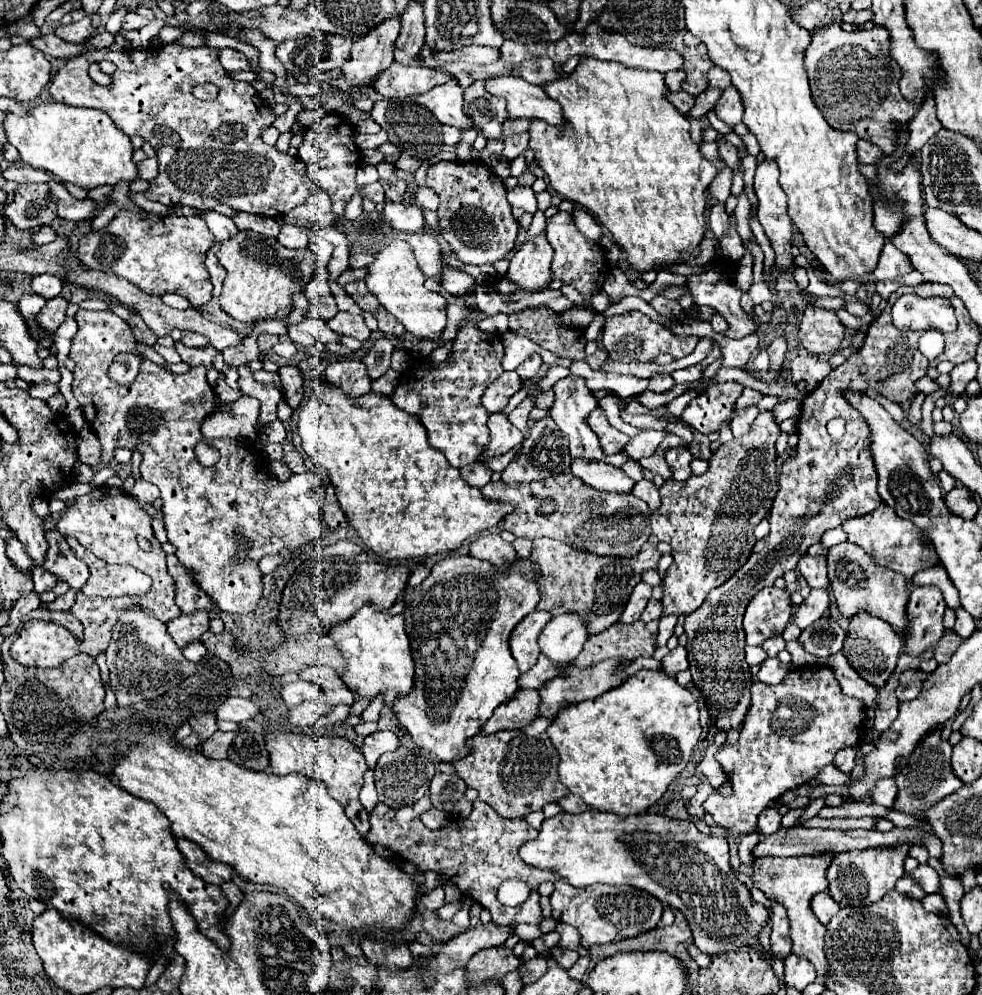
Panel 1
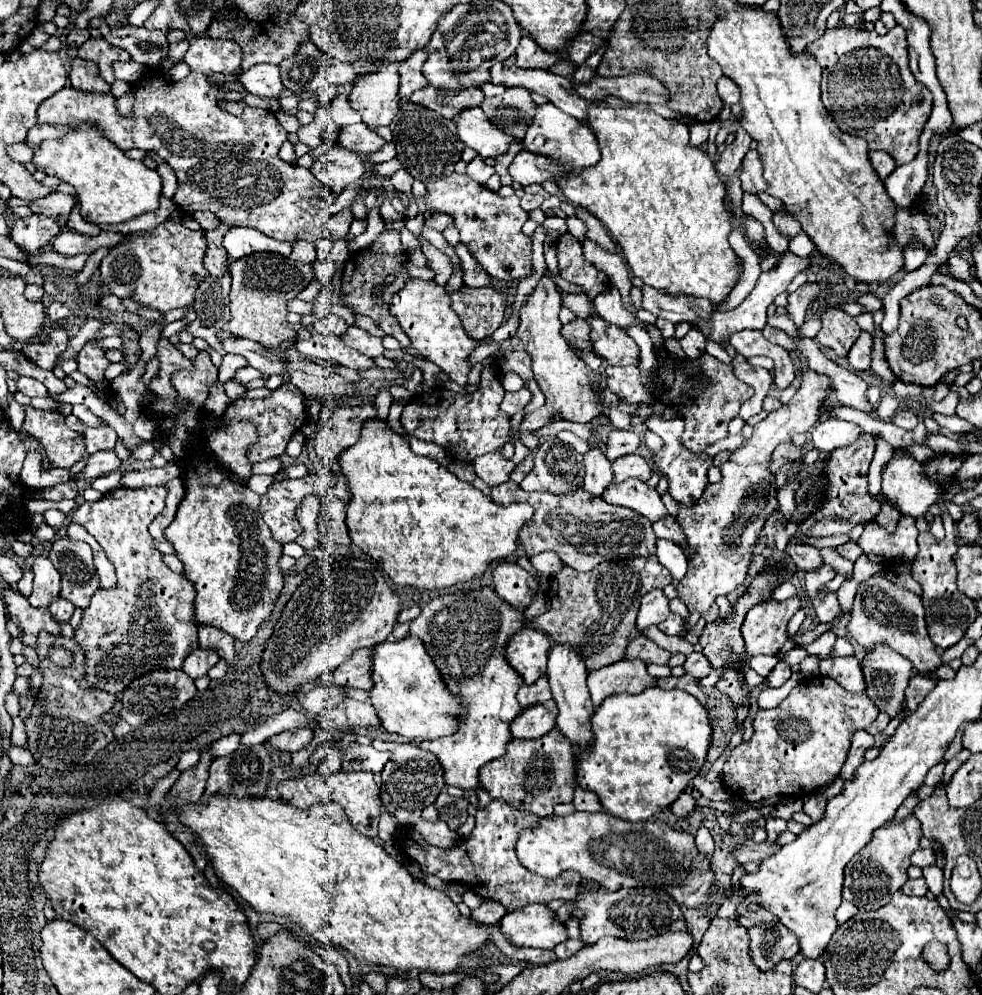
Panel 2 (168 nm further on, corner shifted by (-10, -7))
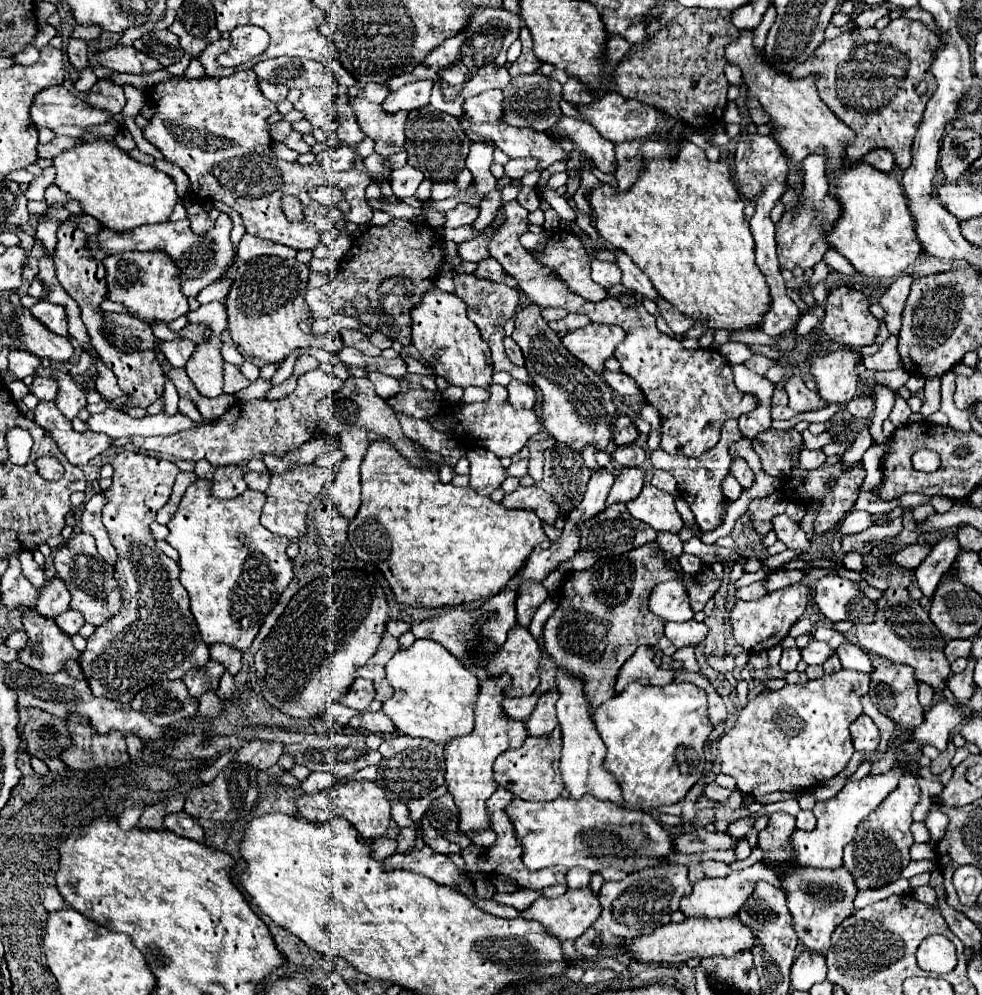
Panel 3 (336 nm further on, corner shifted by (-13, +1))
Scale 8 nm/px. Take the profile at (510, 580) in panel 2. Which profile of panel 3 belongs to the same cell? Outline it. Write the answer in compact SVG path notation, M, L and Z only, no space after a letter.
M528 581L522 585L520 589L520 595L516 599L516 617L518 617L518 625L522 627L528 627L532 617L534 617L534 611L548 599L548 591L542 583L534 583L534 581Z

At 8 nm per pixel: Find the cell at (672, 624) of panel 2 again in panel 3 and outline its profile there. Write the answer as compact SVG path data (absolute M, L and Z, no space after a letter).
M694 619L686 623L672 623L672 621L666 623L666 637L672 641L676 649L688 647L688 645L696 647L706 639L706 635L708 635L708 627Z

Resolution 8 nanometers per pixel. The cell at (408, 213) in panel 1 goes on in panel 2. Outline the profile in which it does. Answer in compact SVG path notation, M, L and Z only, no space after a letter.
M433 213L429 219L425 219L425 225L431 229L437 229L437 231L443 231L451 221L453 219L447 213Z

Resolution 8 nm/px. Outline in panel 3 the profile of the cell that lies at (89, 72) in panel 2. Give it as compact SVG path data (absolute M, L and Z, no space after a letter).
M96 83L88 91L88 101L94 109L106 109L110 115L118 115L126 105L122 87L114 83Z

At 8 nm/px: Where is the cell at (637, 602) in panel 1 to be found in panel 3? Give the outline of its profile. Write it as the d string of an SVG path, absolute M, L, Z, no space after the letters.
M676 579L656 585L650 595L650 611L666 621L678 623L690 621L694 617L694 611L688 603L688 591Z

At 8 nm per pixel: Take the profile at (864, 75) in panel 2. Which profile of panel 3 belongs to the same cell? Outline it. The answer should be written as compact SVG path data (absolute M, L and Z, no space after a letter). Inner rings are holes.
M906 17L890 21L884 29L852 29L822 47L794 69L792 79L816 75L816 89L828 109L854 131L854 141L846 143L846 157L860 161L872 149L888 149L896 165L904 171L912 161L912 141L922 123L922 113L936 89L930 73L930 57L942 41L920 21ZM920 81L928 81L924 95L916 93Z

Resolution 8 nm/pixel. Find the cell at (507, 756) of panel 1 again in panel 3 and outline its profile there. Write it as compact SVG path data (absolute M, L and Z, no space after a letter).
M556 727L550 735L542 737L528 737L520 749L510 749L498 757L494 763L494 779L500 787L510 789L516 797L526 801L554 801L560 797L564 783L558 773L560 763L560 749L562 749L562 735L560 727Z

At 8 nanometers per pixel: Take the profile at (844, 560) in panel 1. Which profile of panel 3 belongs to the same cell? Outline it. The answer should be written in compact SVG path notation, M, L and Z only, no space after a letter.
M878 601L876 607L878 607L876 623L856 627L858 645L866 651L874 651L874 653L890 659L892 663L910 665L920 683L926 683L932 689L944 691L948 687L946 681L948 681L948 673L950 673L950 663L944 657L946 643L944 643L942 633L938 633L938 629L930 621L928 611L918 601L900 603L896 607L892 607L884 601Z

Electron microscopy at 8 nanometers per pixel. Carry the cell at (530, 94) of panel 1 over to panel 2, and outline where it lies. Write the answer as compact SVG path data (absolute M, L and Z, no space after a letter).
M549 101L537 105L533 123L525 133L523 145L527 151L551 155L553 159L567 161L569 167L589 167L589 165L595 165L601 157L593 131L583 121L575 121L575 117L563 113L557 105L551 105Z

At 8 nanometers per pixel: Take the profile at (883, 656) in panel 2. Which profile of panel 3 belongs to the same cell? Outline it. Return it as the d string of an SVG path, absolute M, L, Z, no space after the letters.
M888 661L886 667L874 669L868 695L878 711L902 729L914 729L924 721L924 709L918 703L918 681L910 667Z

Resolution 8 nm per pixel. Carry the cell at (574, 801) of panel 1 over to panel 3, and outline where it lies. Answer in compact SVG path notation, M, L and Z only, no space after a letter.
M558 669L558 677L556 677L556 687L560 691L560 699L556 703L556 711L558 711L558 723L562 729L562 759L560 759L560 775L564 781L564 787L570 791L572 797L580 799L582 795L590 793L598 799L608 799L616 805L624 805L622 799L622 789L616 781L616 777L612 773L608 773L602 763L606 757L606 747L602 745L602 739L594 727L594 723L590 721L588 715L588 705L586 705L586 697L582 693L582 681L570 677L566 671Z

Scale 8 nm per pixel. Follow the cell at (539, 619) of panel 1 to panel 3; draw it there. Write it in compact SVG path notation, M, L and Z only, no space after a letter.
M516 625L506 639L506 645L498 649L486 667L486 677L508 675L510 685L502 691L506 697L532 695L540 683L538 677L540 647L526 627Z

